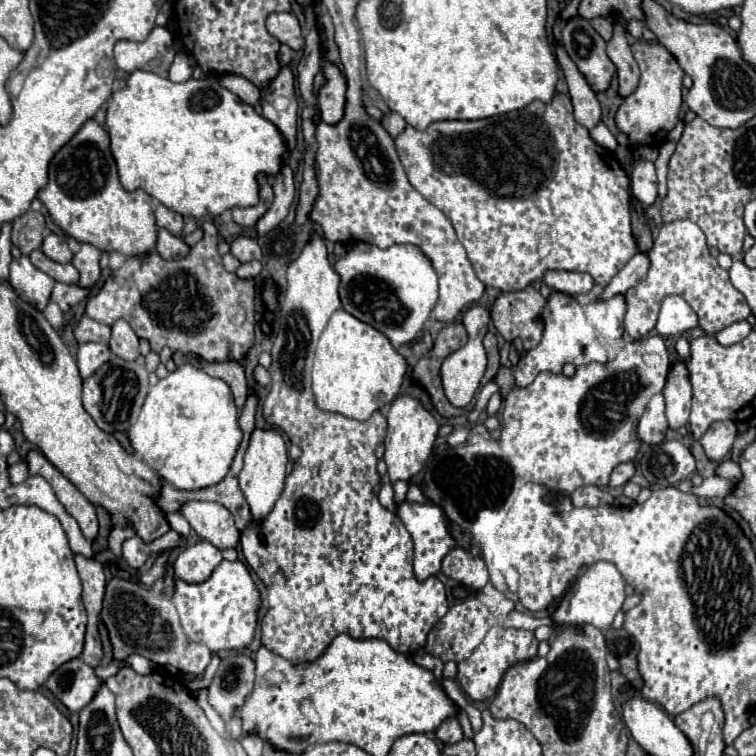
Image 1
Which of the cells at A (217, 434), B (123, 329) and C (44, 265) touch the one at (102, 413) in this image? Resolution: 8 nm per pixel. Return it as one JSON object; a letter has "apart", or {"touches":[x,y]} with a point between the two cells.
{"A":{"touches":[140,411]},"B":{"touches":[124,359]},"C":"apart"}

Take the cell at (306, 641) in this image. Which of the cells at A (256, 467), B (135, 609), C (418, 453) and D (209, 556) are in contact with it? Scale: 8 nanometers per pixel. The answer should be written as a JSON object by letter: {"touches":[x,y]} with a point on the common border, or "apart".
{"A":{"touches":[274,504]},"B":"apart","C":{"touches":[387,426]},"D":"apart"}

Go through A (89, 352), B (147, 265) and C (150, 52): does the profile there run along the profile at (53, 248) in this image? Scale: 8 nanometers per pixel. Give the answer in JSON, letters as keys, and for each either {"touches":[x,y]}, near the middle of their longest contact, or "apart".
{"A":"apart","B":"apart","C":"apart"}

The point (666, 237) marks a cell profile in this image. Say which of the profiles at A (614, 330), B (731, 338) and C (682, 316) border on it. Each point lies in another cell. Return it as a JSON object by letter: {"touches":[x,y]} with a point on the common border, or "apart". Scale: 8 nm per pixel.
{"A":{"touches":[624,314]},"B":{"touches":[729,325]},"C":{"touches":[686,303]}}

